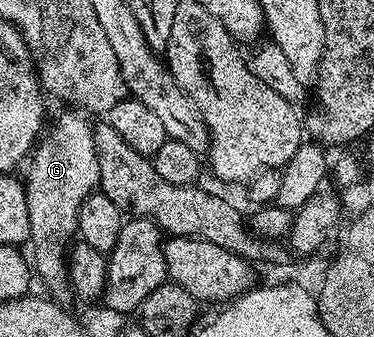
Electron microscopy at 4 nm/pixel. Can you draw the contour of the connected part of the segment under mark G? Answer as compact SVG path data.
M64 110L60 117L39 137L30 156L24 197L28 203L30 260L34 272L49 288L57 301L67 301L68 253L78 232L78 214L86 197L100 187L98 154L94 146L93 121L83 111Z

